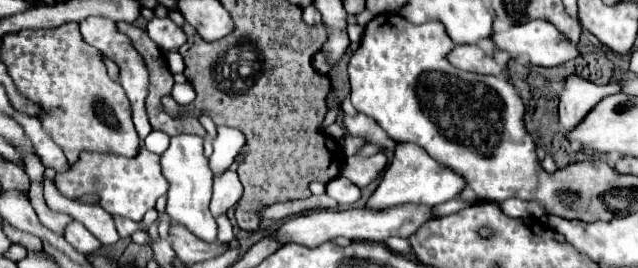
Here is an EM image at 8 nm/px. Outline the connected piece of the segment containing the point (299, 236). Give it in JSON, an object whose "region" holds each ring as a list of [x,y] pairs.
{"region":[[[397,205],[397,207],[389,207],[389,209],[369,209],[369,207],[353,207],[353,209],[345,209],[345,211],[313,211],[309,215],[297,215],[291,217],[283,223],[283,227],[277,231],[277,239],[281,243],[301,243],[301,245],[309,245],[309,247],[317,247],[325,241],[331,241],[335,237],[347,237],[351,241],[377,241],[377,243],[385,243],[389,237],[409,237],[411,233],[415,233],[423,223],[431,221],[433,215],[433,207],[427,205]]]}

